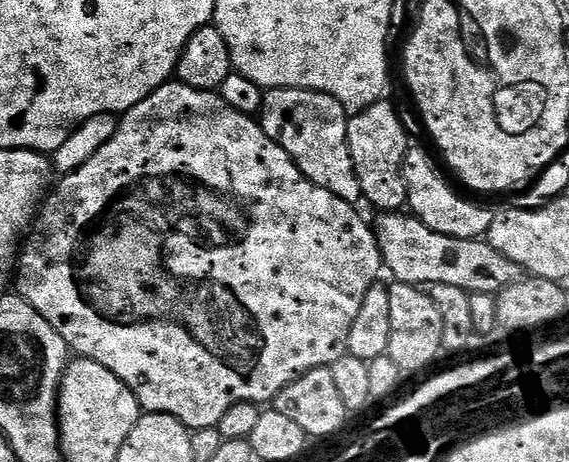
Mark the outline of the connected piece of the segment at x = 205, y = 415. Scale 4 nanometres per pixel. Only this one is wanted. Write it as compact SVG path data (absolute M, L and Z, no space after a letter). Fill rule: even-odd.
M168 81L153 93L149 93L149 97L145 97L145 101L133 105L133 109L122 112L119 128L115 130L113 137L109 137L109 141L105 141L105 145L101 145L101 149L97 149L97 153L93 153L93 157L89 157L89 161L85 161L85 165L81 165L81 169L70 171L68 175L62 176L54 184L53 190L46 196L45 202L42 204L41 214L36 218L22 244L21 254L17 259L17 283L19 279L17 291L25 302L33 305L33 309L37 309L37 313L41 313L41 317L45 317L45 321L49 321L49 325L53 325L53 329L57 329L57 333L61 333L68 348L76 356L97 361L101 365L105 365L105 369L109 369L117 377L121 377L121 381L125 381L125 385L137 397L139 406L144 412L152 415L171 415L174 419L179 419L183 426L192 432L210 427L218 428L221 417L225 417L225 412L228 409L233 409L233 405L238 403L270 404L277 397L277 393L281 393L281 389L285 389L285 385L297 381L297 377L318 367L330 367L332 363L347 354L349 329L353 329L353 320L361 309L361 301L365 301L365 293L369 293L369 289L380 282L379 274L384 274L385 271L381 249L379 242L375 240L372 224L366 223L355 210L356 208L352 204L329 193L329 189L314 187L303 176L301 169L297 169L297 165L294 159L289 157L289 153L285 153L285 149L281 149L281 145L272 141L252 116L235 111L219 93L193 89L178 81Z

